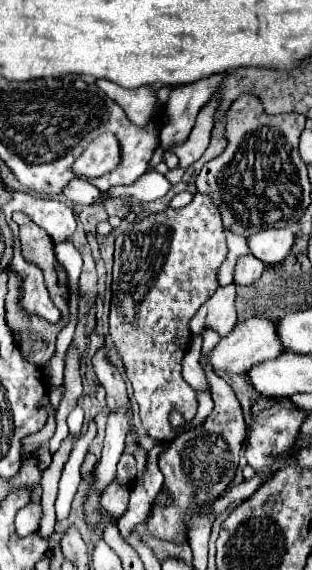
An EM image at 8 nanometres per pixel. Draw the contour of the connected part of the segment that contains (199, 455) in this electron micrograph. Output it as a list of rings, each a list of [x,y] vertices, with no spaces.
[[[203,330],[203,350],[201,350],[201,366],[205,370],[205,376],[209,378],[209,388],[213,394],[215,408],[213,412],[205,418],[201,426],[195,426],[169,444],[165,444],[165,450],[159,456],[159,468],[165,476],[163,488],[169,490],[169,496],[175,500],[169,500],[167,506],[155,506],[155,512],[149,520],[149,530],[163,538],[163,540],[175,540],[181,542],[187,538],[185,530],[185,518],[193,512],[201,510],[201,504],[221,496],[229,482],[235,476],[237,464],[239,464],[239,452],[245,440],[245,420],[241,414],[241,404],[235,398],[233,388],[219,378],[213,370],[209,370],[209,362],[205,362],[205,354],[213,350],[213,346],[219,342],[219,334],[215,330]]]

